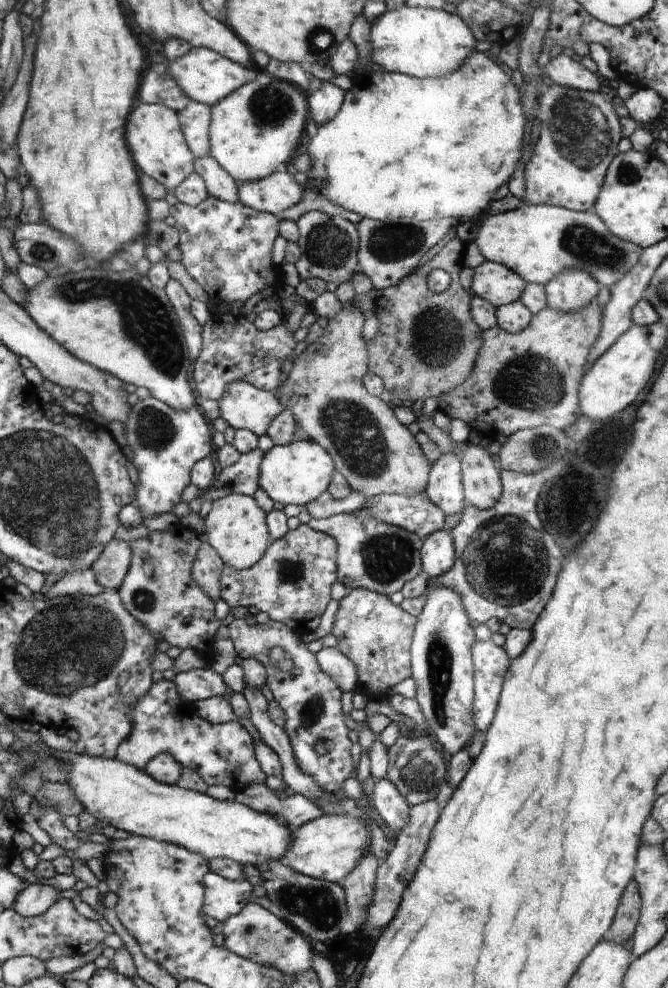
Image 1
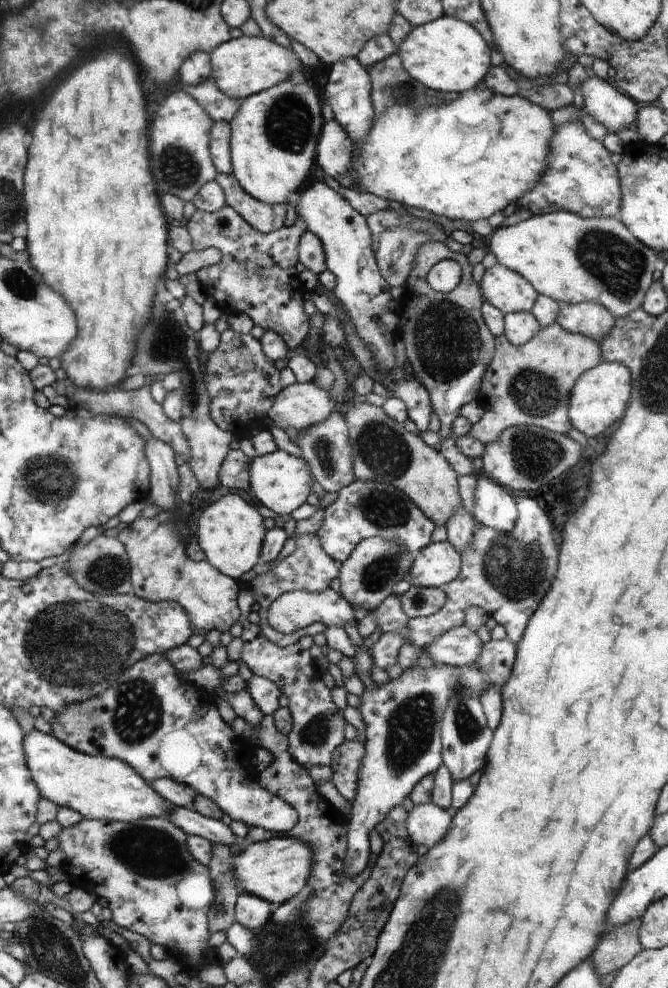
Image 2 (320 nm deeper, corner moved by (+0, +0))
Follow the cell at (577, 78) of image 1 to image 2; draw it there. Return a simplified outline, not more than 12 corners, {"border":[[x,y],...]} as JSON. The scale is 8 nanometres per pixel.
{"border":[[600,77],[582,86],[585,105],[608,133],[636,126],[636,104]]}

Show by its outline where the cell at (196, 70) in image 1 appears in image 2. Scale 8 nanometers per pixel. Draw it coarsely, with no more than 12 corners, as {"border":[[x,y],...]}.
{"border":[[242,35],[209,53],[211,78],[248,99],[303,70],[292,48]]}

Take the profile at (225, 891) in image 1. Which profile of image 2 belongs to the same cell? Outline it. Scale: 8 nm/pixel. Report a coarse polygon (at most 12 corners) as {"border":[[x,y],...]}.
{"border":[[240,892],[235,922],[255,931],[272,918],[268,901]]}

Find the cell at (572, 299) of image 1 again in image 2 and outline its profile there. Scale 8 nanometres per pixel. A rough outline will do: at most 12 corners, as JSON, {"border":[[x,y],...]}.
{"border":[[595,302],[562,304],[556,323],[601,340],[615,317]]}

